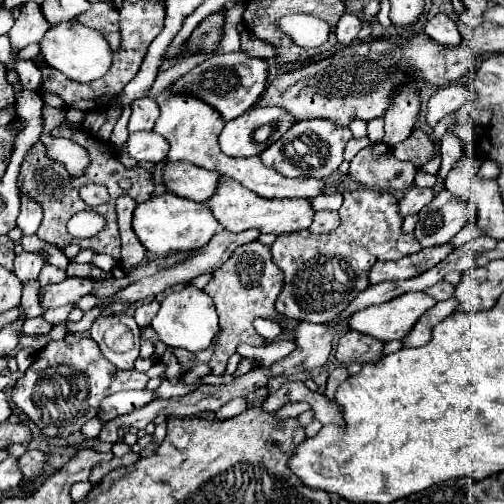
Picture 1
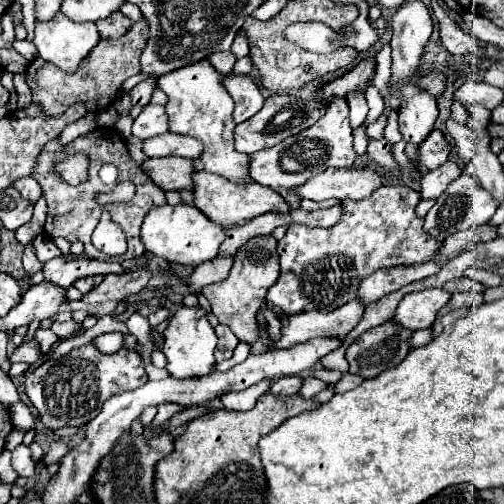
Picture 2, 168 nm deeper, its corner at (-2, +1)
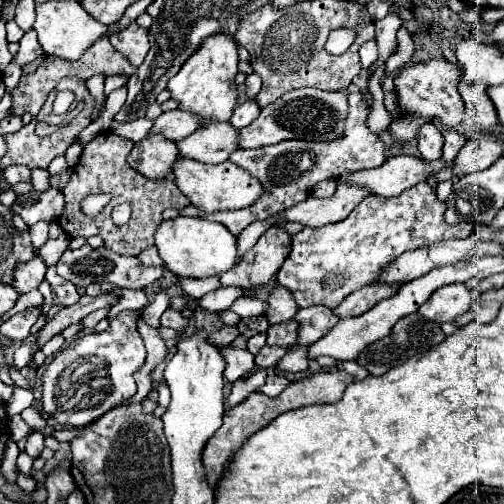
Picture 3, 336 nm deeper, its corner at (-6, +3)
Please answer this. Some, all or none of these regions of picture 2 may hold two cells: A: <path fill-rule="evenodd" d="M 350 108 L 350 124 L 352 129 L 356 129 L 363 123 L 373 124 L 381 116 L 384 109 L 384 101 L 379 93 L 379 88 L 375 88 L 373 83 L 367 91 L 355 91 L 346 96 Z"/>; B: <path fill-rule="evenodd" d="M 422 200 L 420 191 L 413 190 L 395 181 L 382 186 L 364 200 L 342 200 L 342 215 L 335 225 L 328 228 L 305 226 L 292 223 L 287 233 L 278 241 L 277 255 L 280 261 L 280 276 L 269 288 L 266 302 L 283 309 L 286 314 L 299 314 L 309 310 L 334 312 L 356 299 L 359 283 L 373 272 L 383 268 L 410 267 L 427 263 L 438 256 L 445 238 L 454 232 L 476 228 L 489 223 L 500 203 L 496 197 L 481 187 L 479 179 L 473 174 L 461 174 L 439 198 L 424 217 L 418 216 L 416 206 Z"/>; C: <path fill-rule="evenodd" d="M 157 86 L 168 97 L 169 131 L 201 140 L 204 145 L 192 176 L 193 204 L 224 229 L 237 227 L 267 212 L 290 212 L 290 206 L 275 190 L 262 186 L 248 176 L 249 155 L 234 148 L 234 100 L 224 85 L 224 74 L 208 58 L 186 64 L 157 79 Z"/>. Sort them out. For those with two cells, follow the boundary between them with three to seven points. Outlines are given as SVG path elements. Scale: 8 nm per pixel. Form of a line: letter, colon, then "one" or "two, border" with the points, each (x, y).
A: two, border (364, 91), (363, 95), (368, 106), (366, 121)
B: two, border (424, 217), (422, 227), (431, 235), (443, 240)
C: two, border (198, 167), (237, 183), (242, 184), (252, 181)

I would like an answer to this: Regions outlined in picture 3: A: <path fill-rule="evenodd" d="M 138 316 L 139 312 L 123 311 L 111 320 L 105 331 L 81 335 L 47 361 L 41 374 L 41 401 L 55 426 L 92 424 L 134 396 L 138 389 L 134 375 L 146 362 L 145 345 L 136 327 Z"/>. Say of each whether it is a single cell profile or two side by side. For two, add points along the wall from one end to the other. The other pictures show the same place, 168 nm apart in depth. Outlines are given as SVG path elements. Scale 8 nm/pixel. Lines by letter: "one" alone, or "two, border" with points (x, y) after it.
A: one

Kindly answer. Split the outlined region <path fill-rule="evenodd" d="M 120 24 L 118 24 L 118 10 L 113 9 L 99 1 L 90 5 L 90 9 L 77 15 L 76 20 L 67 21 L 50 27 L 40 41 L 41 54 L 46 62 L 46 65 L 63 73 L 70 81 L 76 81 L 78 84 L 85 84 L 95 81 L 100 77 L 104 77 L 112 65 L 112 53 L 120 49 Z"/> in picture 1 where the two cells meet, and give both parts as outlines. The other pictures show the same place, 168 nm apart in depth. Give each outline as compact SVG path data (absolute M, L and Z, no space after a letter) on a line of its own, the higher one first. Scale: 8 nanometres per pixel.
M99 1L90 5L88 11L77 15L76 21L89 29L101 32L113 52L120 49L121 37L117 9Z
M76 20L50 27L40 41L41 54L46 65L63 73L70 81L85 84L104 77L112 65L114 53L101 32L89 29Z

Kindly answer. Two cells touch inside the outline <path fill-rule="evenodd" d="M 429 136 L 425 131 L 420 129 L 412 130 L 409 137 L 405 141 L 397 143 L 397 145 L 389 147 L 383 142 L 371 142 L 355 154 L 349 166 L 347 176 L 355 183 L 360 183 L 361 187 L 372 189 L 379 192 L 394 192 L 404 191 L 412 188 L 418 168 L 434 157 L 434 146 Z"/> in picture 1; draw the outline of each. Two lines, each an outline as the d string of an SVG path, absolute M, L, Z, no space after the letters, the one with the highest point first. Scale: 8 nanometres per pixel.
M412 130L405 141L393 146L392 155L398 161L409 161L421 168L435 155L431 138L425 131Z
M371 142L355 154L350 164L345 175L361 187L379 192L406 192L418 172L411 162L395 159L392 147L383 142Z

